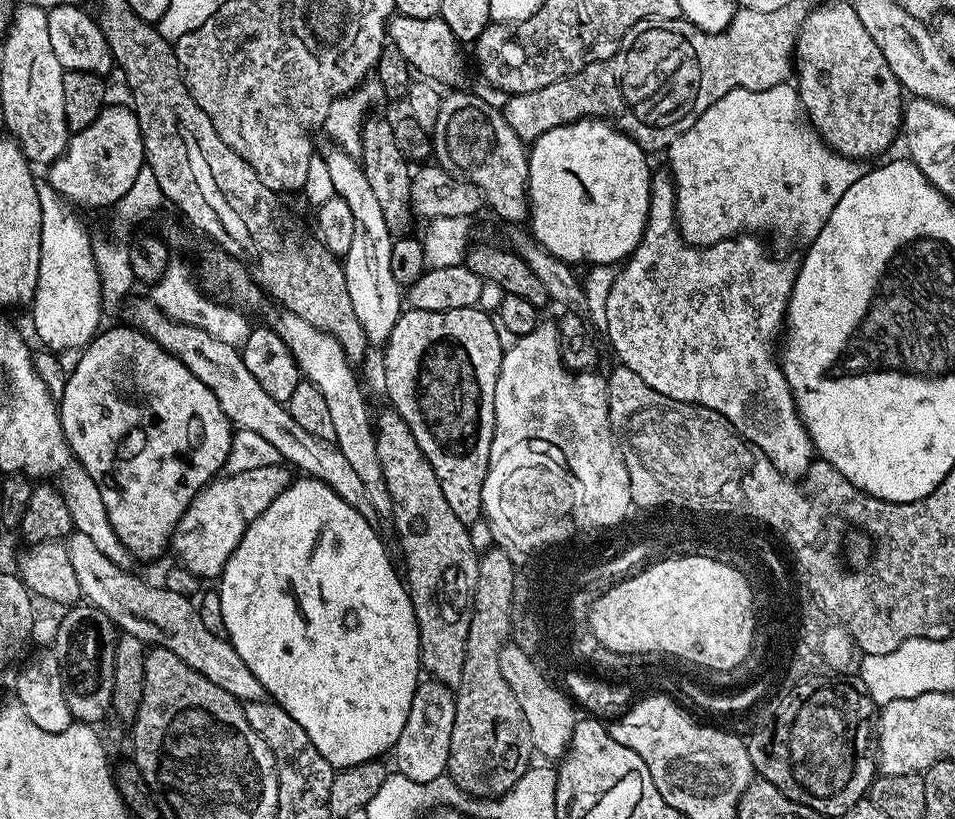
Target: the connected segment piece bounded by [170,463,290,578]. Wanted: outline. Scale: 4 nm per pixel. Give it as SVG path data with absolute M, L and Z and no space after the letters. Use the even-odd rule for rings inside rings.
M283 463L258 466L258 470L221 475L207 484L192 499L172 533L170 548L181 560L177 561L197 578L219 577L230 554L234 554L238 542L242 542L242 534L246 534L250 522L254 522L254 518L258 518L258 514L262 514L262 510L266 510L266 506L270 506L270 502L288 488L290 475L287 471L289 469Z

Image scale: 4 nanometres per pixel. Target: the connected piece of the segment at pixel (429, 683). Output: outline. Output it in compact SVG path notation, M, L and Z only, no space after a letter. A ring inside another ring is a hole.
M431 678L417 683L414 702L410 702L410 714L406 718L406 726L402 726L402 734L394 749L394 757L396 756L395 771L399 775L414 778L414 782L434 782L434 778L447 773L448 759L450 758L450 734L454 730L455 713L456 698L453 689Z

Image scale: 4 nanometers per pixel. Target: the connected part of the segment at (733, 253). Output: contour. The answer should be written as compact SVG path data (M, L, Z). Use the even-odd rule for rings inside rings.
M661 166L660 169L655 169L652 172L648 220L645 223L640 245L632 251L627 260L623 261L622 267L616 272L616 280L609 286L610 294L606 298L606 310L604 311L606 322L603 327L608 331L608 340L612 343L617 358L620 359L617 361L623 367L634 370L634 374L638 374L638 378L642 378L642 382L646 382L646 386L654 386L654 390L658 390L658 394L666 394L666 398L674 398L678 402L706 406L710 410L722 414L733 426L737 426L737 424L740 424L740 420L744 420L744 428L748 428L748 424L752 424L752 420L756 420L756 412L772 412L772 416L780 416L780 412L776 412L776 408L796 407L792 391L784 377L784 369L778 359L777 349L776 352L772 349L772 339L776 335L777 339L785 327L788 315L788 299L792 296L792 287L796 277L789 274L787 262L775 260L768 254L759 240L761 239L757 235L741 234L732 237L731 240L723 240L705 248L695 248L693 244L687 244L683 236L680 235L674 219L672 174L667 167Z

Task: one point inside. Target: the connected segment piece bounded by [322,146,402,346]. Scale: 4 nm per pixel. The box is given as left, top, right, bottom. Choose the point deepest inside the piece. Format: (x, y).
(376, 297)

